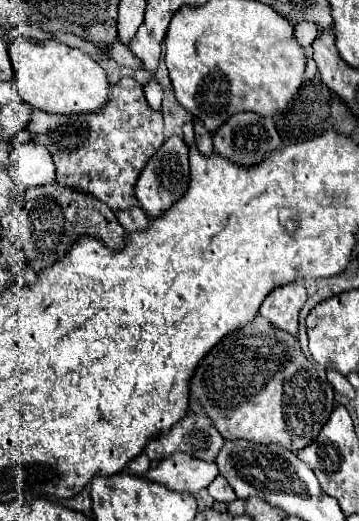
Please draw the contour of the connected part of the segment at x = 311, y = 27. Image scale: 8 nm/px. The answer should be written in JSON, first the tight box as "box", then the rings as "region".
{"box":[295,22,321,48],"region":[[[301,22],[295,26],[295,38],[301,42],[303,48],[311,48],[311,44],[317,40],[319,34],[321,30],[315,22]]]}

